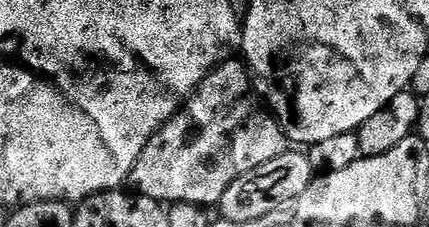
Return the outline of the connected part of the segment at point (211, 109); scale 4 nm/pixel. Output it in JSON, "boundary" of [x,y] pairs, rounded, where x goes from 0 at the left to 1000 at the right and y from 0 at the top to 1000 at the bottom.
{"boundary":[[[543,256],[506,282],[429,445],[429,463],[357,590],[350,626],[340,626],[331,678],[322,678],[322,714],[312,714],[303,811],[324,859],[366,881],[385,907],[503,907],[545,784],[564,784],[564,767],[611,731],[611,714],[629,714],[629,696],[648,696],[648,678],[664,661],[662,577],[632,489],[601,436],[578,286],[566,260]]]}

